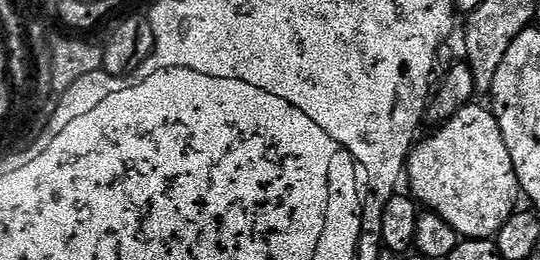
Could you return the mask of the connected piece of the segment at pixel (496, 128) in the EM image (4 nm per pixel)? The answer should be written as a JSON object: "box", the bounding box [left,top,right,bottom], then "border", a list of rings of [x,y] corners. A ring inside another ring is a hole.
{"box":[408,105,520,240],"border":[[[478,105],[466,106],[445,124],[439,125],[442,127],[431,138],[423,137],[411,150],[408,163],[408,182],[410,178],[410,186],[414,189],[413,197],[427,211],[448,220],[448,224],[452,224],[458,235],[466,240],[493,239],[502,229],[502,225],[515,214],[517,206],[514,205],[517,204],[518,198],[520,199],[516,168],[512,164],[510,149],[504,140],[504,132],[500,128],[498,117],[494,115],[493,109],[486,107],[485,110]]]}

